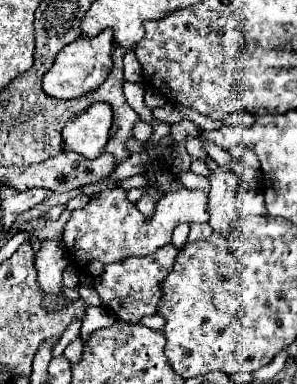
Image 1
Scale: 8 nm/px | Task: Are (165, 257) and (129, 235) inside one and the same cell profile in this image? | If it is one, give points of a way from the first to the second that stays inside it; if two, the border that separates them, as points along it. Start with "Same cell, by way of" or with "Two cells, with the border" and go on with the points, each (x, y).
Two cells, with the border (95, 279), (101, 275), (104, 267), (111, 263), (123, 262), (128, 258), (145, 257), (145, 255), (150, 255), (157, 249), (171, 244)

